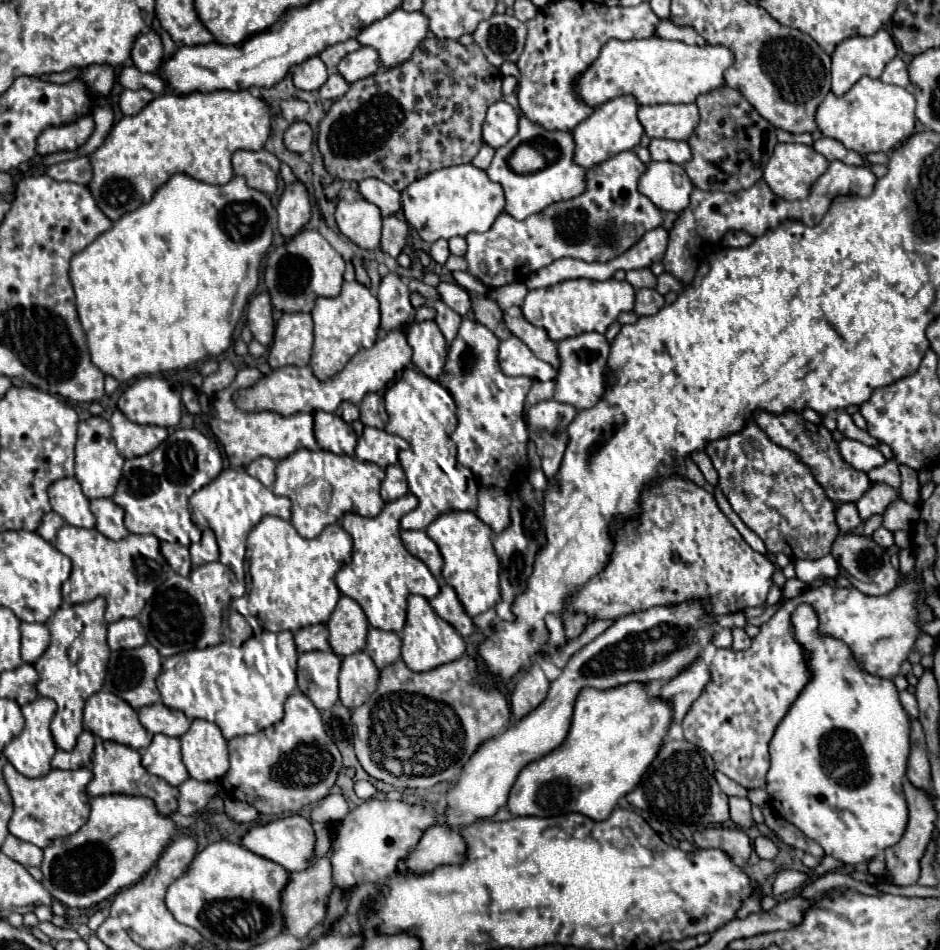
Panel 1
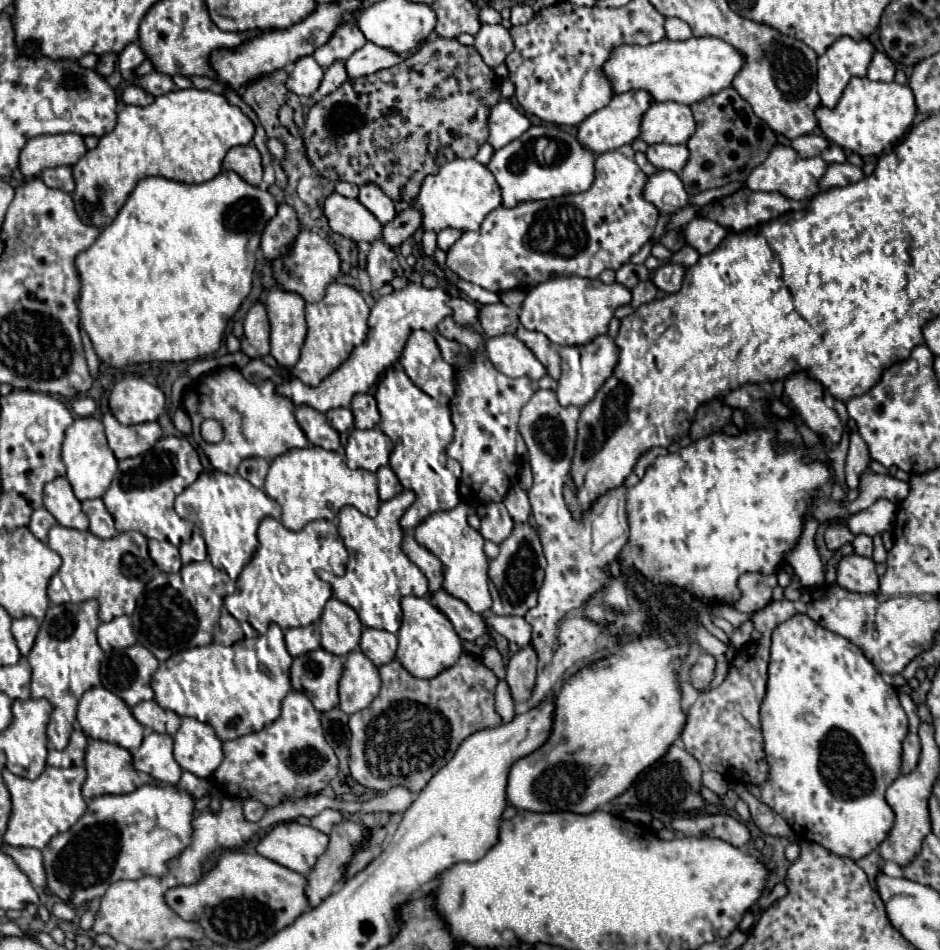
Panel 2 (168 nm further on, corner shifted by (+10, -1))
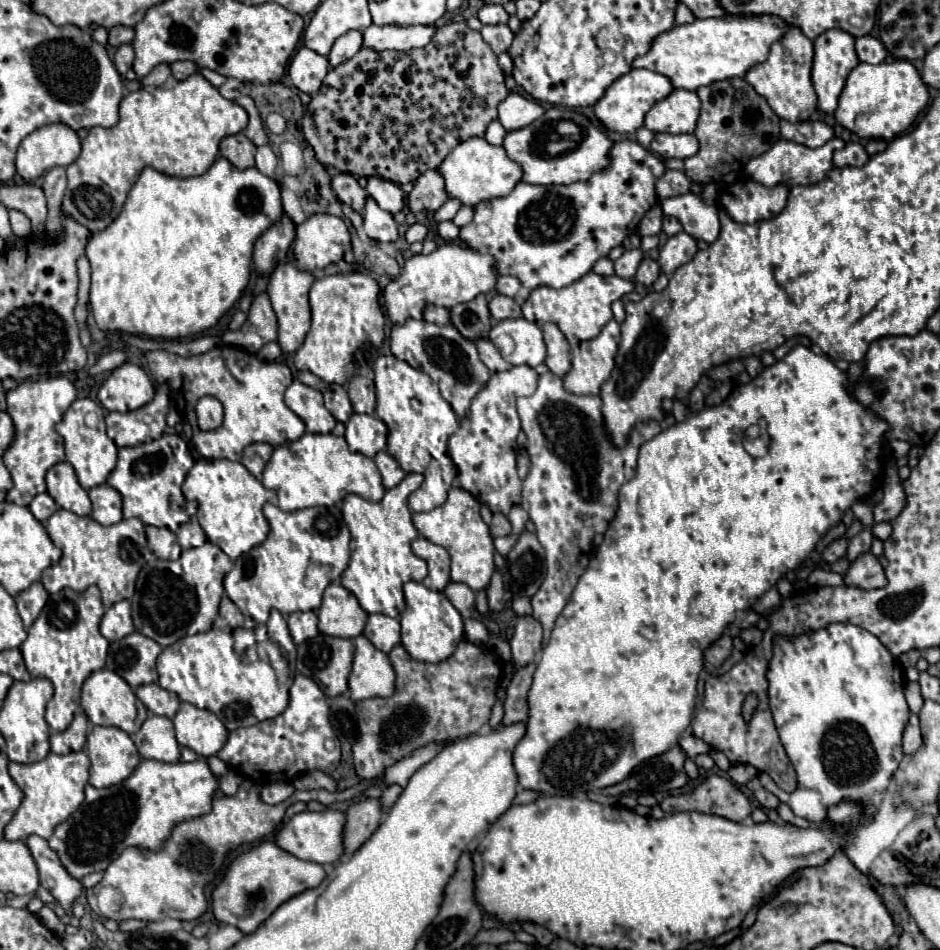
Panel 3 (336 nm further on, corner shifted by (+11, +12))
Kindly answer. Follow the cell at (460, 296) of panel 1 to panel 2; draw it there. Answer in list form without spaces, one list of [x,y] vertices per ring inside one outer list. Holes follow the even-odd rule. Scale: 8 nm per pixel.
[[[450,297],[448,307],[452,309],[452,317],[458,325],[470,327],[478,319],[478,305],[472,301],[466,301],[464,297]]]

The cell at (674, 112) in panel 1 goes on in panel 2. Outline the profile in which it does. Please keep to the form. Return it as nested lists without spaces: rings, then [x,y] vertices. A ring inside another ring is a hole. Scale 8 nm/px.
[[[652,103],[640,121],[640,139],[652,143],[686,143],[694,133],[696,123],[688,105],[682,103]]]

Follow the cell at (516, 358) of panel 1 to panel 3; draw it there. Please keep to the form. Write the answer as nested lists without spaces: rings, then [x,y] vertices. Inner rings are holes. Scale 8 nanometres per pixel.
[[[525,318],[497,322],[489,338],[499,348],[503,358],[513,366],[527,364],[535,368],[545,360],[543,332],[537,324],[527,322]]]

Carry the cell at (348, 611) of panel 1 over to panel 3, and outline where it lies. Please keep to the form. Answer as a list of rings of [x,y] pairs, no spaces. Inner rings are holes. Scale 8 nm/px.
[[[339,582],[327,586],[317,616],[319,631],[339,638],[357,638],[367,622],[367,612]]]

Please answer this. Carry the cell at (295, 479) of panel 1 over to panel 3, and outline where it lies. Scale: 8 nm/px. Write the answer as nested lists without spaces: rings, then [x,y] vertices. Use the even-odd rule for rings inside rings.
[[[305,432],[299,440],[277,446],[263,470],[263,486],[277,492],[279,508],[285,512],[309,506],[333,506],[345,494],[359,494],[365,500],[379,502],[385,494],[379,470],[371,458],[349,452],[343,436]]]

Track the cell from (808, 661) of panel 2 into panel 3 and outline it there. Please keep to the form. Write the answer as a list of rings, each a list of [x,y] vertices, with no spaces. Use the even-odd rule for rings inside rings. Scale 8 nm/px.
[[[829,624],[827,628],[823,630],[817,630],[809,636],[801,636],[801,638],[793,638],[793,640],[785,640],[785,638],[777,638],[775,642],[775,654],[773,654],[773,660],[769,664],[769,672],[767,672],[767,678],[769,678],[769,706],[771,706],[771,712],[773,712],[773,718],[775,718],[775,726],[777,726],[777,732],[779,732],[779,738],[787,750],[787,756],[797,772],[797,790],[793,794],[787,794],[783,792],[781,788],[777,788],[777,784],[769,778],[769,774],[761,774],[759,776],[759,782],[765,790],[773,792],[781,802],[789,804],[791,810],[805,818],[807,822],[811,822],[813,826],[819,826],[821,824],[821,818],[825,818],[825,810],[837,802],[841,802],[841,798],[861,798],[861,802],[865,802],[865,806],[873,806],[873,818],[881,806],[881,800],[889,788],[889,782],[901,762],[901,758],[905,756],[903,750],[901,750],[901,736],[903,736],[903,730],[905,730],[905,724],[909,720],[909,706],[905,702],[905,694],[903,694],[903,688],[905,688],[905,676],[903,676],[903,668],[901,664],[891,656],[891,652],[879,642],[877,636],[873,636],[871,632],[863,630],[861,626],[855,626],[855,624]]]

